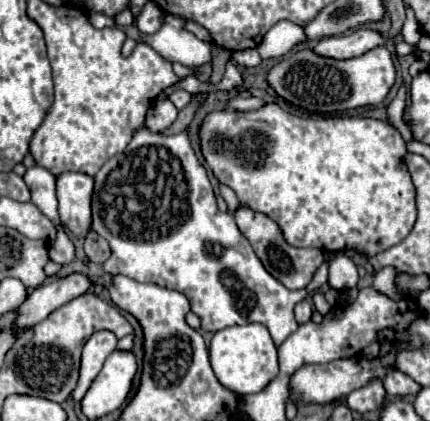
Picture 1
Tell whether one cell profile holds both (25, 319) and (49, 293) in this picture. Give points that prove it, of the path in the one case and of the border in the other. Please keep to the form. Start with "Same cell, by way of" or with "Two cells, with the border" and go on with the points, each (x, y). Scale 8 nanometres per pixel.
Same cell, by way of (35, 308)

